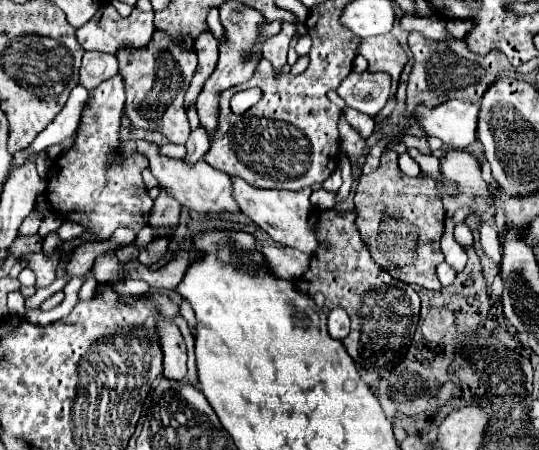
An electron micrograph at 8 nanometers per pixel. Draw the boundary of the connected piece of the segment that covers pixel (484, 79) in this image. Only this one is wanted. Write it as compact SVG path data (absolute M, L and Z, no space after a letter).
M416 31L416 33L408 35L408 45L414 55L414 65L412 65L410 79L408 79L408 109L406 109L408 113L406 115L414 115L414 111L420 103L438 105L448 99L478 103L484 89L488 87L488 83L492 79L496 81L496 77L500 77L500 73L514 71L510 67L508 59L500 51L490 51L488 55L478 57L468 51L464 41L456 41L456 39L434 41Z

